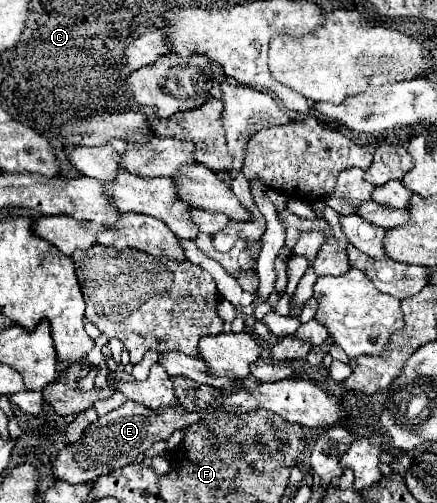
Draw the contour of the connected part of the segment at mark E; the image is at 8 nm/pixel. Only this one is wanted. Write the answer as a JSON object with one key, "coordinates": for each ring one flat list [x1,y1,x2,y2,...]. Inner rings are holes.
{"coordinates":[[127,400,121,408,101,416,97,422,93,422,83,436,69,444,65,450,59,452,59,456,53,462,53,476,71,484,77,482,93,482,95,478,109,474,115,468,123,468,135,458,153,446,153,442,167,440,175,430,189,426,197,420,197,414,189,418,189,412,183,412,183,406,177,408,163,408,159,414,151,412,149,408]]}

